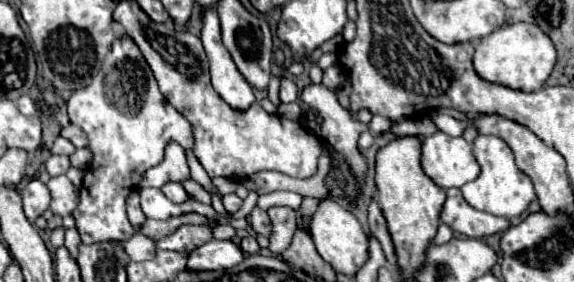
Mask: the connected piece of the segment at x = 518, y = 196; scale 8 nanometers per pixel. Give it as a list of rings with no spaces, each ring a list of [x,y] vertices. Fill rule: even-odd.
[[[479,134],[473,142],[473,156],[477,158],[477,162],[481,166],[481,174],[473,182],[467,182],[465,186],[461,186],[463,198],[475,210],[483,210],[493,216],[503,216],[503,218],[521,216],[537,196],[535,196],[529,176],[517,168],[511,148],[497,136]]]

